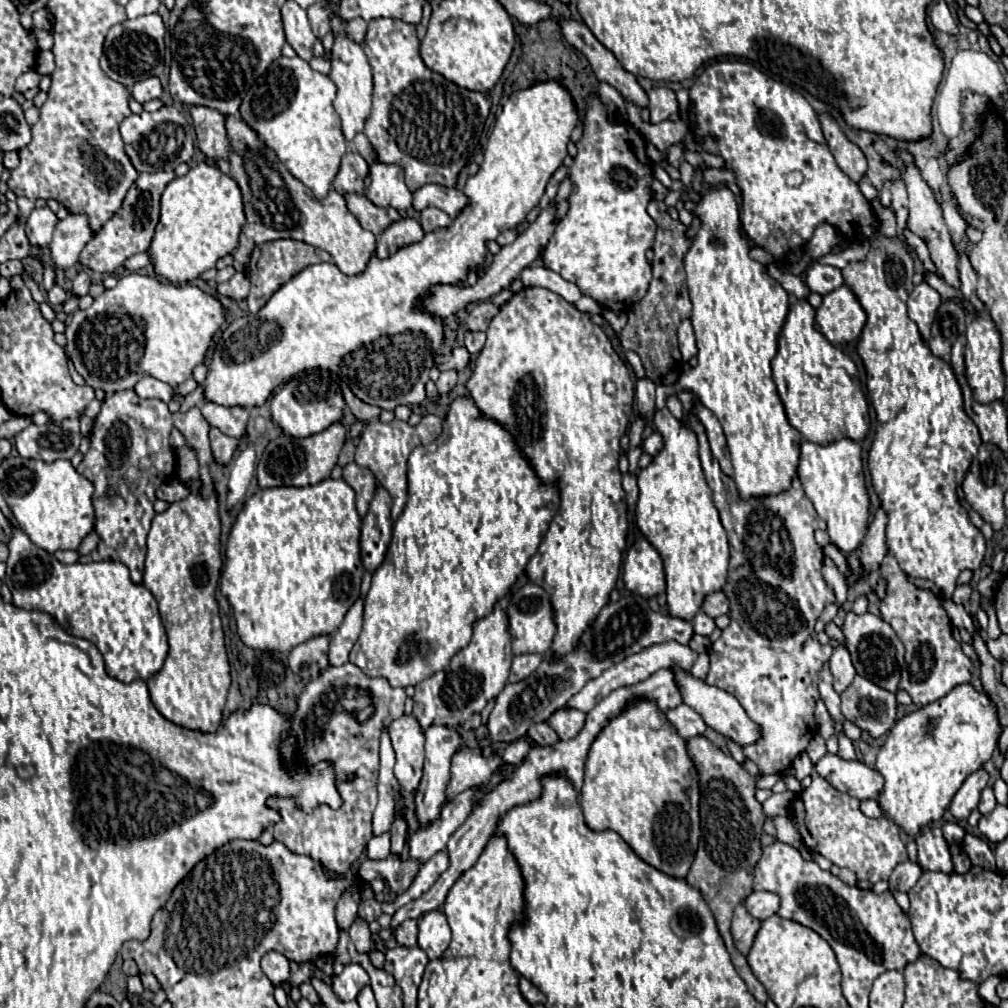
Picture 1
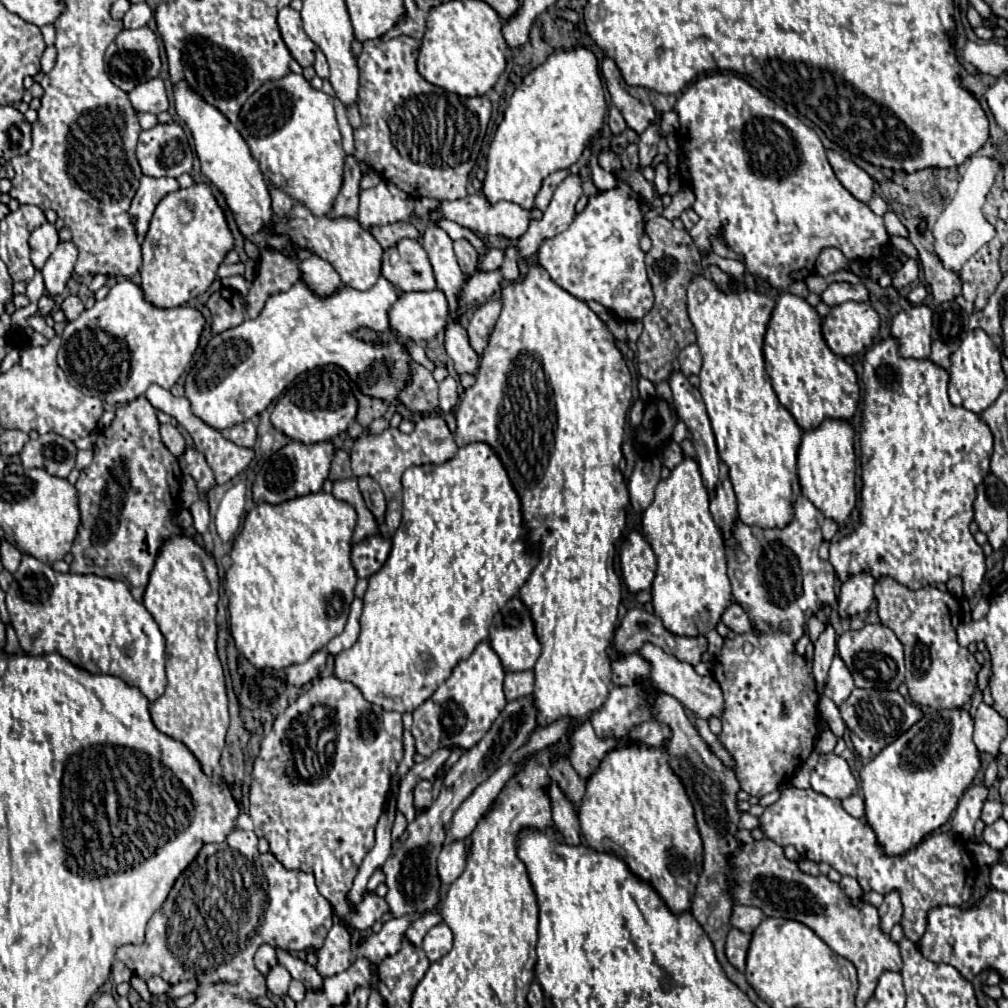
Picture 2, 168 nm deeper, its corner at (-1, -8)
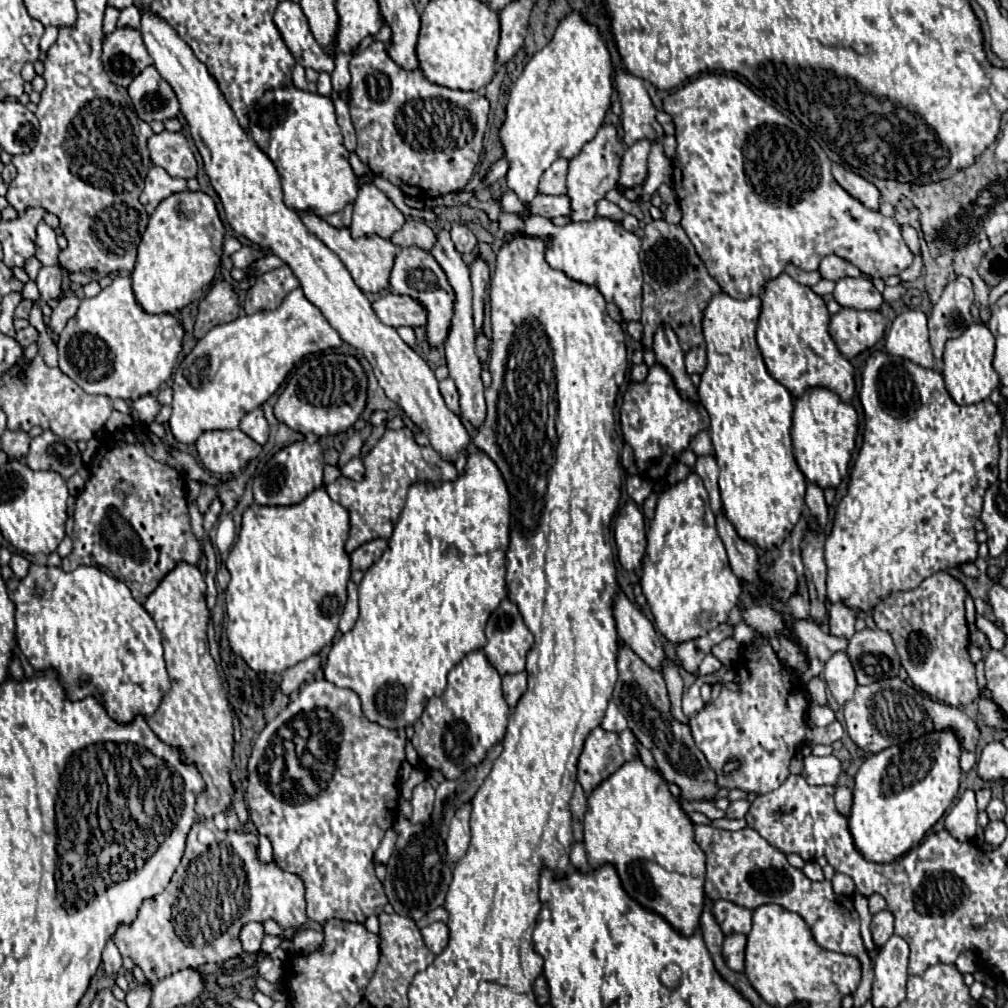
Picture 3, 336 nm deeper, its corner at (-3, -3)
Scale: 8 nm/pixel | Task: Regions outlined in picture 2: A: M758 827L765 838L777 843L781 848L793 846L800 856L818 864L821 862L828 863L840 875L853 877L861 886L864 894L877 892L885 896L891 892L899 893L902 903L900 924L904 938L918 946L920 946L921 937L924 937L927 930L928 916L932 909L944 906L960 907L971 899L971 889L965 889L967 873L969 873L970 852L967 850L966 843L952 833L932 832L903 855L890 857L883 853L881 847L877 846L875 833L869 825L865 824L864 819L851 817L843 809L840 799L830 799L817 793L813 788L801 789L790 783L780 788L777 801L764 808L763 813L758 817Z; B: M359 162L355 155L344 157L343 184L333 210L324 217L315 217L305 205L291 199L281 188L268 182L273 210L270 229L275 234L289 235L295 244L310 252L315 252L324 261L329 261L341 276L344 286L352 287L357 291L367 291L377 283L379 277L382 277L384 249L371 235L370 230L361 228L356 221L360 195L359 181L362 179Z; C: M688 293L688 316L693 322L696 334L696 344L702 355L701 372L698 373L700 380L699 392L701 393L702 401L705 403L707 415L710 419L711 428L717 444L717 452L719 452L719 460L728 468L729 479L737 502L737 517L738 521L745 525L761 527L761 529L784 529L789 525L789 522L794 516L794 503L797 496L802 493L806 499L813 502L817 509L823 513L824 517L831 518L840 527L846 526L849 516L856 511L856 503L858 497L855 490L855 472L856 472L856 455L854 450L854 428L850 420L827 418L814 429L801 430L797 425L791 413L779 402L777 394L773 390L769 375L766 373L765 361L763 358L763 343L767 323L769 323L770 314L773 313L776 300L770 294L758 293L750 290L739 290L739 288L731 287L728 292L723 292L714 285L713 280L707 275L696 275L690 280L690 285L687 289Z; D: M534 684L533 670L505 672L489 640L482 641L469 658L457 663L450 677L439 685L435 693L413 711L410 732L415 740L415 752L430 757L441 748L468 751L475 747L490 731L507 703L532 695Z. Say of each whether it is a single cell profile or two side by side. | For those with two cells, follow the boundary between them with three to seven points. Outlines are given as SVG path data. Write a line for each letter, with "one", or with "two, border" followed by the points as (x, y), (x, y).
A: one
B: two, border (328, 216), (333, 219), (339, 216), (355, 218)
C: two, border (803, 430), (796, 451), (796, 475), (801, 492)
D: two, border (506, 672), (503, 678), (502, 691), (508, 701)

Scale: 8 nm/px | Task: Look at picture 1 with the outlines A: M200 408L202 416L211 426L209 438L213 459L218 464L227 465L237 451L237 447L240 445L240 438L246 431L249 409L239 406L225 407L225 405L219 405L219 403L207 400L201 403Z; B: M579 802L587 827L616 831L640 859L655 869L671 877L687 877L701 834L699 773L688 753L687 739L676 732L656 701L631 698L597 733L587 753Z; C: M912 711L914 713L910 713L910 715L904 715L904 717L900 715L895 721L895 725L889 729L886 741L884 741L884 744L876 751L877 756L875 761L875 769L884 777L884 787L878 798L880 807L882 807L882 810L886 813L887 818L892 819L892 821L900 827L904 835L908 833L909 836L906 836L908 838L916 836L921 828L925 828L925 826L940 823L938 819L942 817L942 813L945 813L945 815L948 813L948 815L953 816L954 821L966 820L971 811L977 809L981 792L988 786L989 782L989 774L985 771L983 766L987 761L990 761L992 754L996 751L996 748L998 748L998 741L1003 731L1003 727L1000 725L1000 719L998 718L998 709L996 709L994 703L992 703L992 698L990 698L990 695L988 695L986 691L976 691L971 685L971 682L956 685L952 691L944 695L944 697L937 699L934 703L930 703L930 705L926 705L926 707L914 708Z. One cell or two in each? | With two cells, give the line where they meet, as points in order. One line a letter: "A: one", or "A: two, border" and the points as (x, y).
A: two, border (211, 427), (214, 426), (225, 434), (239, 439)
B: one
C: two, border (982, 768), (974, 770), (964, 779), (946, 808), (948, 812)

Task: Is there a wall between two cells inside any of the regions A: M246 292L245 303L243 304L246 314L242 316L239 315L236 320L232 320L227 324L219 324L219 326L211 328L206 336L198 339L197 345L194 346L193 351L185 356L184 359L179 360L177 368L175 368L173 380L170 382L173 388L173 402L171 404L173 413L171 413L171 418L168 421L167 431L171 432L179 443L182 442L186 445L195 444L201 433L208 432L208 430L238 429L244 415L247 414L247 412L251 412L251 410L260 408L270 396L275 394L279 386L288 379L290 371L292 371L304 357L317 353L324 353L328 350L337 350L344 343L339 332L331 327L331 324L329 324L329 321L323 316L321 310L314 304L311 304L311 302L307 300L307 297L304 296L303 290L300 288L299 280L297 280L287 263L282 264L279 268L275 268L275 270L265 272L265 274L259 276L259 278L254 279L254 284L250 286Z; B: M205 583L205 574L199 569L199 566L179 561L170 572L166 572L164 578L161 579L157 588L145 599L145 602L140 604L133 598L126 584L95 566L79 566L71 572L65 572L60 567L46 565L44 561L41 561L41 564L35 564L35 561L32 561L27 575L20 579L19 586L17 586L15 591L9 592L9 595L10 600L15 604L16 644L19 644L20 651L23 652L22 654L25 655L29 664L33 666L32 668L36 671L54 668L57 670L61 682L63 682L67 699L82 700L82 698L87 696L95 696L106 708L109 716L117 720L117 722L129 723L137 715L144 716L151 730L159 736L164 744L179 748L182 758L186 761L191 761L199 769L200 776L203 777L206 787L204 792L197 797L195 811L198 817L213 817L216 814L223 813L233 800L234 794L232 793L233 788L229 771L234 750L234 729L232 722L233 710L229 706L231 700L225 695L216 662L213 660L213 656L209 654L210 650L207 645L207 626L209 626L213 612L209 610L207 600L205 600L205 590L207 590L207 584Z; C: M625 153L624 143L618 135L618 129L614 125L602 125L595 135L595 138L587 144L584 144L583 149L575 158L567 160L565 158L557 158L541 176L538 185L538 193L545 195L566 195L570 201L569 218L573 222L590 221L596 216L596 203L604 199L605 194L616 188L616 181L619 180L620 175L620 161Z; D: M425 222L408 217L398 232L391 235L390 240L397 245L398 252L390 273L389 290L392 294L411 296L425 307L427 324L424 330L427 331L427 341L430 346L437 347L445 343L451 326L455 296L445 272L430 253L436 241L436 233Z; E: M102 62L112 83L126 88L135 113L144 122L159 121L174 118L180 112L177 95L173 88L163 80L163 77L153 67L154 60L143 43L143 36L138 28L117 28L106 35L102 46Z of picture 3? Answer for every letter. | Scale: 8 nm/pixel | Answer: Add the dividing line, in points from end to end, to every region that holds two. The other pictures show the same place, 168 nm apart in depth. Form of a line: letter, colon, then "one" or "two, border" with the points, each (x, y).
A: two, border (299, 288), (293, 289), (272, 309), (261, 309), (254, 313), (246, 313)
B: two, border (142, 604), (160, 632), (165, 668), (170, 681), (170, 687), (156, 709), (145, 718)
C: two, border (568, 161), (565, 176), (566, 194)
D: two, border (398, 247), (418, 246), (429, 251)
E: two, border (152, 66), (148, 65), (145, 67), (130, 82), (127, 88)

